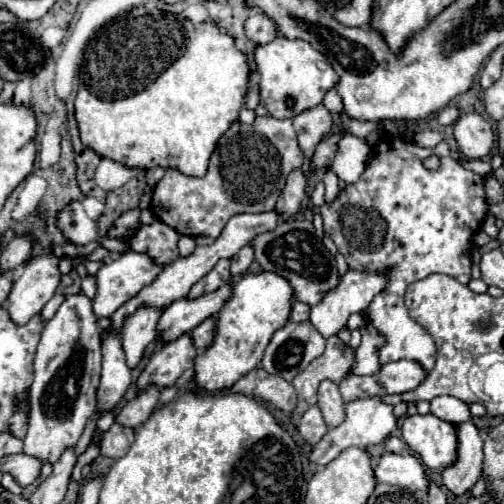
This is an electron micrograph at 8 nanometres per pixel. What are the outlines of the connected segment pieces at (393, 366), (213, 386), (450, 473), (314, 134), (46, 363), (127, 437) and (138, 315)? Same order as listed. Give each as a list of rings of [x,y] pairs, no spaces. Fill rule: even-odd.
[[[398,360],[384,364],[376,378],[380,384],[384,384],[388,394],[404,394],[418,388],[424,382],[426,372],[414,360]]]
[[[276,272],[244,274],[232,290],[232,298],[218,312],[216,338],[204,356],[196,356],[196,384],[208,392],[232,388],[232,384],[254,370],[262,360],[266,346],[276,330],[280,330],[292,312],[292,286]]]
[[[464,422],[456,426],[458,430],[458,460],[454,466],[442,470],[442,482],[448,488],[448,492],[462,496],[472,490],[476,480],[482,472],[482,460],[484,460],[484,440],[478,432],[478,428],[472,422]]]
[[[324,104],[302,112],[300,116],[296,116],[294,120],[294,130],[298,136],[298,144],[300,150],[304,152],[304,156],[312,156],[316,144],[330,132],[332,128],[332,118],[330,112],[324,108]]]
[[[84,294],[66,296],[56,316],[46,324],[42,332],[42,340],[38,344],[38,352],[34,358],[34,384],[30,388],[30,422],[28,434],[24,438],[24,454],[36,456],[42,462],[56,462],[60,454],[74,446],[88,422],[88,418],[96,412],[96,388],[100,384],[100,328],[96,316],[92,316],[92,300]]]
[[[114,424],[106,436],[102,438],[102,446],[100,446],[100,456],[108,456],[108,458],[120,458],[128,452],[128,448],[134,442],[134,430],[124,428],[120,424]]]
[[[140,306],[128,320],[124,320],[122,328],[122,348],[126,352],[128,366],[134,368],[144,354],[144,348],[160,338],[158,332],[158,320],[162,316],[164,308],[152,308],[152,306]]]

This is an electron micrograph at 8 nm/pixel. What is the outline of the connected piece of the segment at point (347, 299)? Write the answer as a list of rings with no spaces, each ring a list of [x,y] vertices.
[[[348,270],[342,276],[342,282],[338,284],[336,290],[328,292],[322,302],[318,302],[316,306],[312,306],[310,312],[310,322],[316,326],[316,330],[328,338],[340,332],[340,328],[346,326],[348,318],[354,312],[364,312],[364,308],[368,308],[368,304],[384,290],[384,276],[376,276],[376,272],[356,272],[356,270]]]

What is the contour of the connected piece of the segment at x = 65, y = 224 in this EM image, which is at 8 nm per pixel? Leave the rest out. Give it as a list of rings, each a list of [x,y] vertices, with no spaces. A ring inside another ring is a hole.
[[[72,202],[58,214],[58,226],[64,232],[64,236],[78,246],[84,246],[94,240],[96,224],[86,216],[80,202]]]

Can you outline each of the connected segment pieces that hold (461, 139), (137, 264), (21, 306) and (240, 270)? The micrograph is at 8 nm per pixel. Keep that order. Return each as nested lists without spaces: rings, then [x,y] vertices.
[[[468,112],[458,118],[454,124],[454,138],[458,140],[458,146],[468,160],[488,158],[496,144],[492,124],[478,112]]]
[[[132,250],[124,252],[112,264],[104,264],[96,274],[96,282],[98,282],[98,294],[94,298],[96,316],[98,318],[112,316],[112,312],[116,312],[116,308],[120,308],[120,304],[126,304],[128,300],[132,300],[132,296],[136,296],[136,292],[140,292],[140,288],[146,288],[148,284],[152,284],[152,280],[156,280],[156,276],[160,272],[162,272],[162,266],[156,264],[156,260],[152,260],[152,256],[132,252]]]
[[[44,252],[40,256],[34,256],[30,258],[24,268],[22,268],[22,274],[16,278],[14,286],[12,286],[12,292],[8,296],[8,312],[10,312],[10,318],[16,322],[16,324],[26,324],[34,314],[38,314],[44,304],[54,296],[58,284],[60,284],[60,278],[62,278],[62,272],[58,270],[60,266],[60,260],[54,252]]]
[[[244,246],[244,248],[240,248],[240,252],[232,258],[232,268],[230,268],[232,276],[240,276],[240,274],[244,274],[246,268],[252,264],[252,260],[254,260],[254,256],[252,256],[252,246]]]

